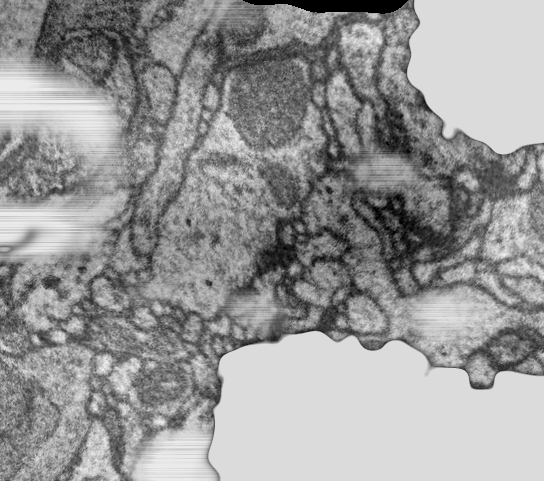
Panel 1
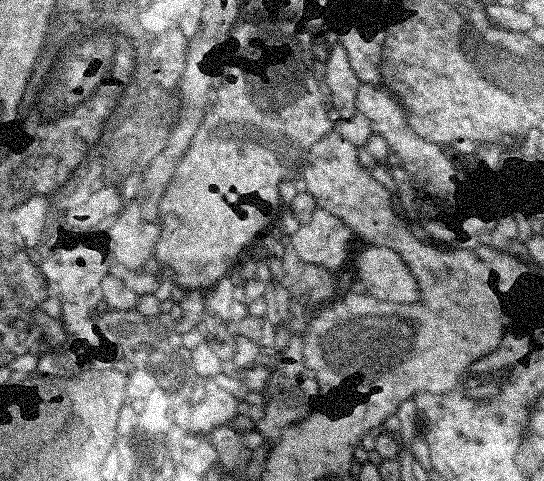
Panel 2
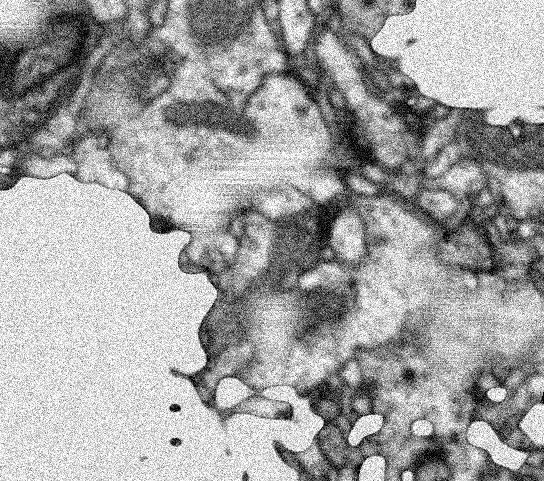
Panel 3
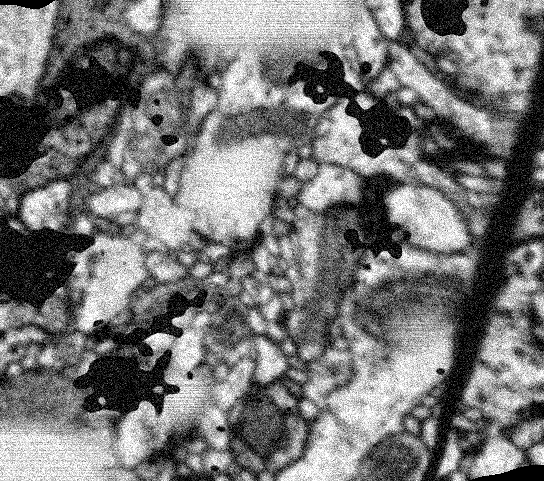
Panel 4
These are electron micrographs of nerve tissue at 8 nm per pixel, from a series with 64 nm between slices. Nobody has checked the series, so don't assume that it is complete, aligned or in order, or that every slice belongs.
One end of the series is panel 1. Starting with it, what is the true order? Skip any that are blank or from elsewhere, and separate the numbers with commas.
1, 2, 4, 3

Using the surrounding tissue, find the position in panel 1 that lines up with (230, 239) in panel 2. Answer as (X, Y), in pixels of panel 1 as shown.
(226, 269)

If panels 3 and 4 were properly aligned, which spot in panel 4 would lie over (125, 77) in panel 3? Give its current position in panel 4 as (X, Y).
(168, 99)

